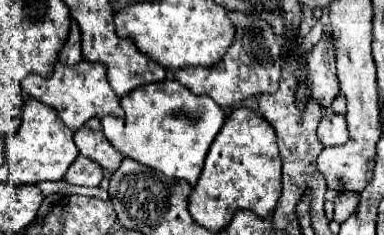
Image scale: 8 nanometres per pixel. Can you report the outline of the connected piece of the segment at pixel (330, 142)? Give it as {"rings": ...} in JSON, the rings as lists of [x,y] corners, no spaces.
{"rings":[[[327,112],[321,122],[319,122],[319,128],[317,128],[317,136],[321,140],[323,146],[337,146],[337,144],[343,144],[349,136],[347,136],[347,120],[345,116],[339,116],[339,114],[333,114],[333,112]]]}

